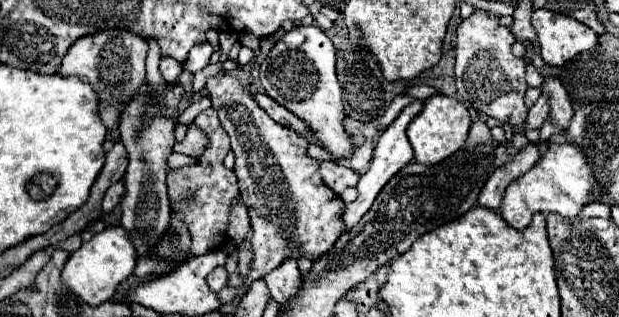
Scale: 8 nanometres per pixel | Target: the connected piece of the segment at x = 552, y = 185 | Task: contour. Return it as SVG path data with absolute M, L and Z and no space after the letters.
M547 144L547 150L537 160L537 164L507 186L499 214L505 218L507 224L511 224L517 230L527 228L535 212L543 212L543 214L557 212L565 218L575 218L577 212L589 202L589 190L593 188L595 188L595 180L591 176L591 166L577 146Z

